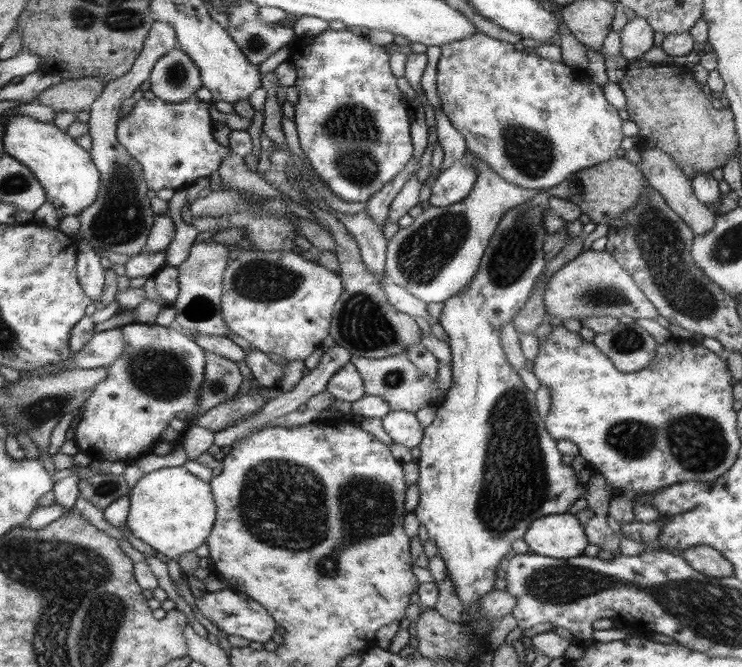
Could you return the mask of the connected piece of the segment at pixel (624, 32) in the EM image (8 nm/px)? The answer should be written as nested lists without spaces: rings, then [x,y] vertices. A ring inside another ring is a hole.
[[[634,17],[633,20],[629,20],[620,31],[620,47],[619,54],[625,61],[629,64],[641,57],[641,55],[653,46],[653,33],[654,31],[650,27],[648,20],[646,18]]]

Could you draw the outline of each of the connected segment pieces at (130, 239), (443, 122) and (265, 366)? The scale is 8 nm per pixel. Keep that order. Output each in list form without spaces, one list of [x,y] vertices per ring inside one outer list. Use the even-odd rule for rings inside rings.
[[[155,20],[152,29],[148,31],[148,37],[145,38],[140,57],[134,62],[132,69],[123,77],[105,84],[103,91],[88,109],[89,119],[86,125],[87,134],[91,138],[89,152],[100,174],[99,192],[95,200],[87,208],[83,208],[77,217],[83,239],[97,251],[110,250],[130,257],[143,251],[155,214],[149,207],[150,198],[146,196],[148,188],[139,162],[133,160],[116,140],[116,122],[121,116],[121,102],[129,98],[139,84],[150,76],[155,62],[171,49],[177,48],[177,44],[174,27]]]
[[[439,107],[439,111],[434,112],[434,118],[437,131],[436,143],[443,149],[443,161],[439,168],[439,173],[441,173],[443,169],[463,156],[463,153],[466,152],[466,143],[461,134],[453,128],[451,121],[445,118],[441,107]]]
[[[255,349],[245,351],[244,368],[263,388],[278,387],[283,376],[282,368],[278,364],[272,362],[264,352]]]

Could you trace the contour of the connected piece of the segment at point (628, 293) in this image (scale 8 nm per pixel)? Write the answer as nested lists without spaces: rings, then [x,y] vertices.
[[[591,249],[580,252],[567,264],[561,264],[541,292],[543,310],[548,316],[556,316],[560,320],[574,318],[580,321],[587,317],[629,316],[629,318],[655,318],[656,307],[648,301],[647,296],[635,284],[628,271],[624,269],[610,254]]]

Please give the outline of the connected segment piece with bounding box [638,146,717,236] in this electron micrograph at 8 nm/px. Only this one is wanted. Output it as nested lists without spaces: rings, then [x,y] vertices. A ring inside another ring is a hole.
[[[639,146],[638,152],[640,156],[638,166],[645,182],[665,199],[667,206],[687,224],[694,236],[701,236],[701,234],[705,234],[707,230],[711,230],[717,214],[713,213],[711,209],[707,209],[707,206],[699,202],[695,195],[693,195],[690,181],[685,174],[677,168],[676,162],[671,160],[667,154],[656,149],[641,149]]]

